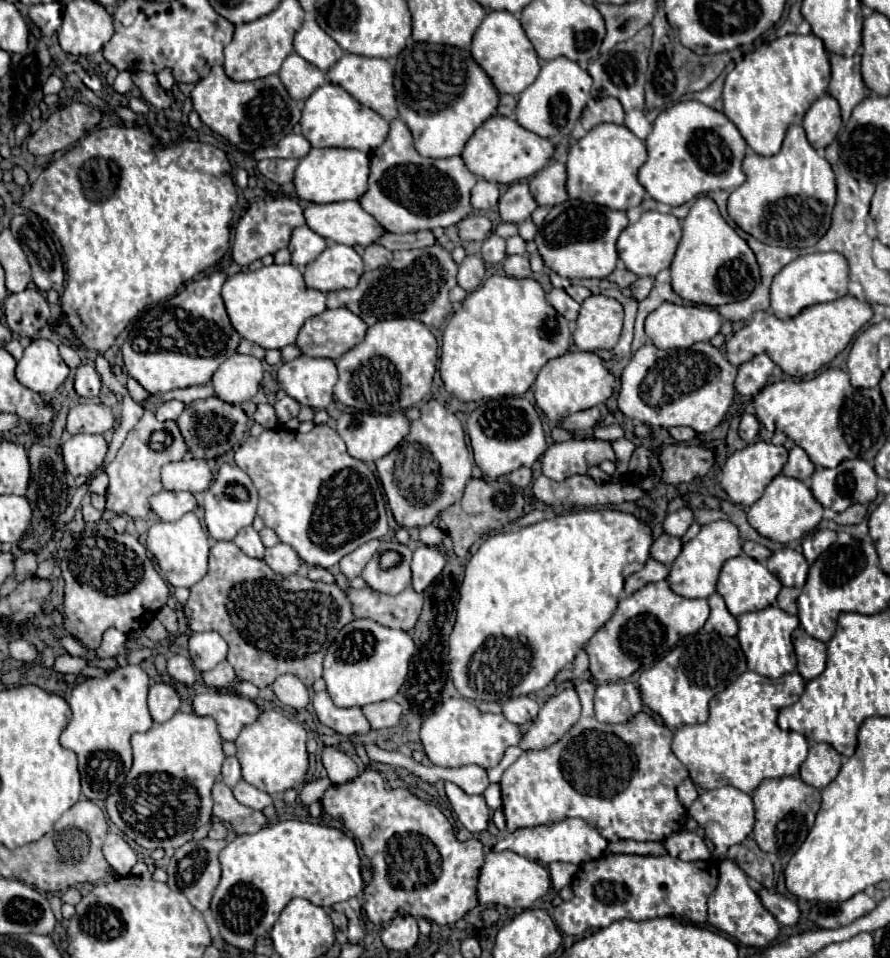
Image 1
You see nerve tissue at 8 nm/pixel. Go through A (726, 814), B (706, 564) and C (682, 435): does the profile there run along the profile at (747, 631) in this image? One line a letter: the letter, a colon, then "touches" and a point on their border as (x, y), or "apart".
A: apart
B: apart
C: apart

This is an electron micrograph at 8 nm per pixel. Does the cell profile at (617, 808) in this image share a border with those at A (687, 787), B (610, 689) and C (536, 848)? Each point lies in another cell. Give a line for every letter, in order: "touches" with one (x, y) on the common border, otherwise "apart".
A: touches (677, 794)
B: touches (605, 722)
C: touches (562, 821)

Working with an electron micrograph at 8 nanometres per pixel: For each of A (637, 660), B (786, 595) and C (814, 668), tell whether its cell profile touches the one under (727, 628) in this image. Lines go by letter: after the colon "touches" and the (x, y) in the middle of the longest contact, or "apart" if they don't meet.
A: touches (709, 612)
B: apart
C: apart

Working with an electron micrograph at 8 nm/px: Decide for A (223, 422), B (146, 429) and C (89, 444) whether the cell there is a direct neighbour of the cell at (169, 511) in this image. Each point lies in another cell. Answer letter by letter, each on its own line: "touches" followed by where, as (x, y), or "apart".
A: apart
B: touches (150, 497)
C: apart

